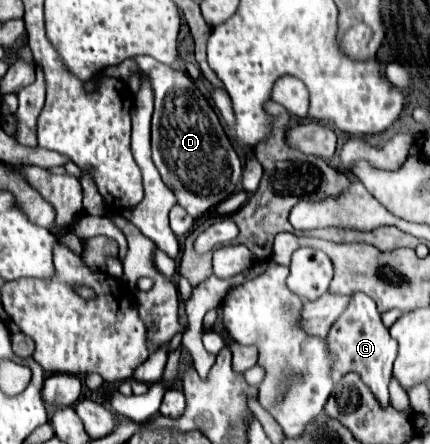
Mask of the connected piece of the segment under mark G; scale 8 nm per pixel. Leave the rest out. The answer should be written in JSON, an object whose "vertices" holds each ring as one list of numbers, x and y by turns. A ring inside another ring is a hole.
{"vertices":[[354,292,348,302,348,310,340,314,340,320,336,320,326,336,326,348,332,354,332,370,338,374,356,372,360,380,372,390,374,398,382,408,388,408,388,382,392,378,392,364,396,358,398,344,392,340,388,328,380,320,380,312,376,310,376,304,370,300,370,296,362,292]]}

